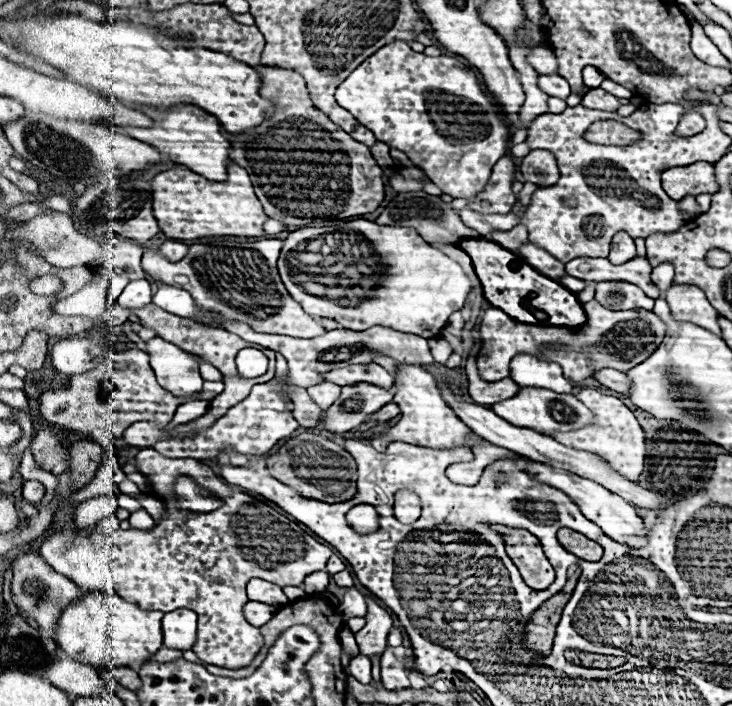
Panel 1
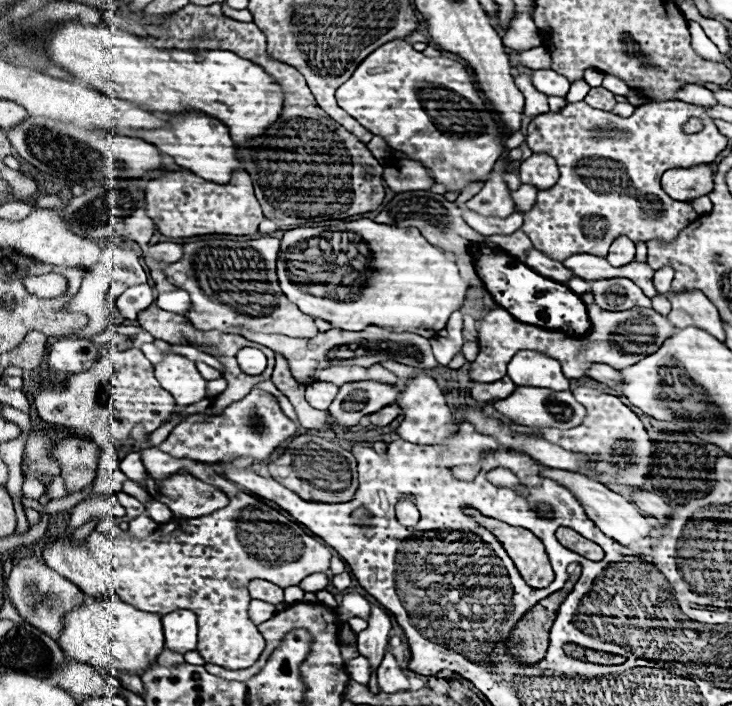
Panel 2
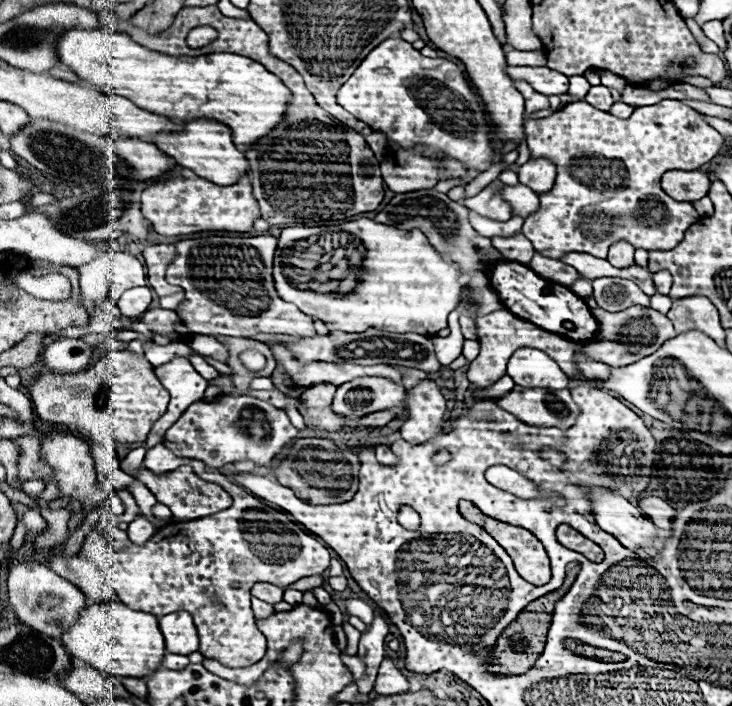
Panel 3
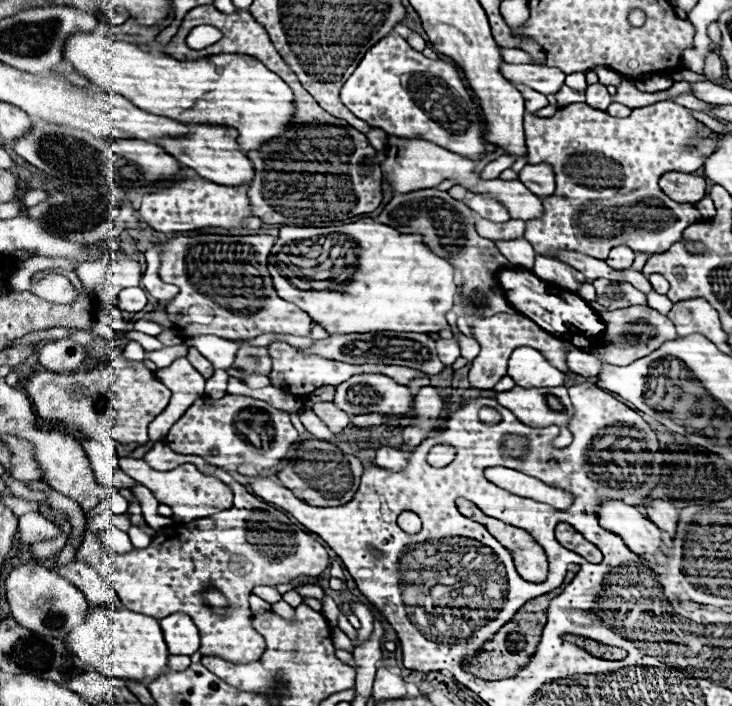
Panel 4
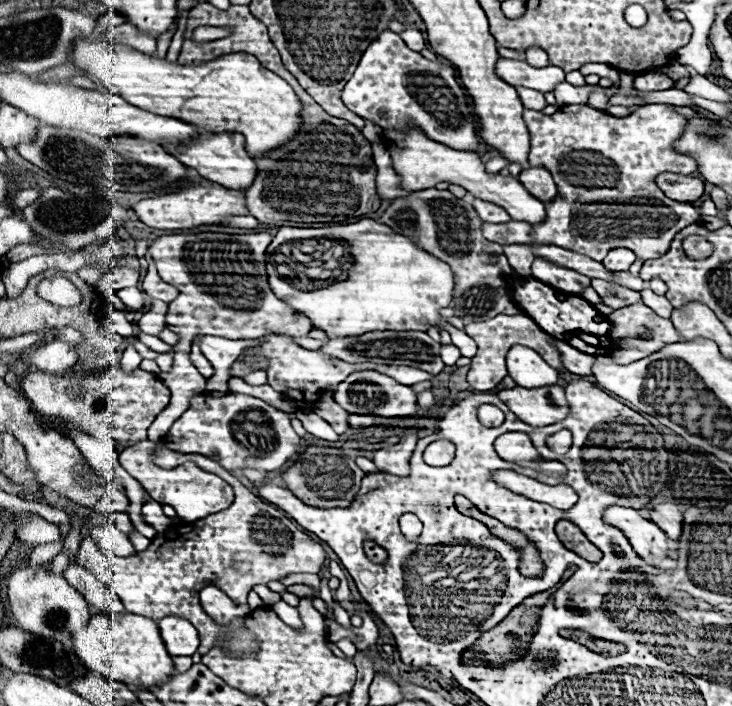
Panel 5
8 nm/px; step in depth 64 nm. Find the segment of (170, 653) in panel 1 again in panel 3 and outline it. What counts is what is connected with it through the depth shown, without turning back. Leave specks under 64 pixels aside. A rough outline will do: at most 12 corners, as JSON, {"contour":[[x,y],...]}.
{"contour":[[166,654],[164,668],[186,668],[188,656]]}

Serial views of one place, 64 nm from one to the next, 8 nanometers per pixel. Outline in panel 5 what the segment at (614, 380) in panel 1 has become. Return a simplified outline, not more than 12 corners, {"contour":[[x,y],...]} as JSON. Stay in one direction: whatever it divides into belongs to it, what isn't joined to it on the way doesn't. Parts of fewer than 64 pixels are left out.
{"contour":[[554,340],[568,372],[590,376],[594,356]]}

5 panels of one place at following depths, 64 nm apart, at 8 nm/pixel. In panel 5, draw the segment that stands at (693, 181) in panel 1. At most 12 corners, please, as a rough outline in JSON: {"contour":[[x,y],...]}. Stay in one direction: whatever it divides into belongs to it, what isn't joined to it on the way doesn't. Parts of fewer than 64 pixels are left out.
{"contour":[[662,172],[654,182],[668,198],[694,202],[704,182],[692,176]]}

